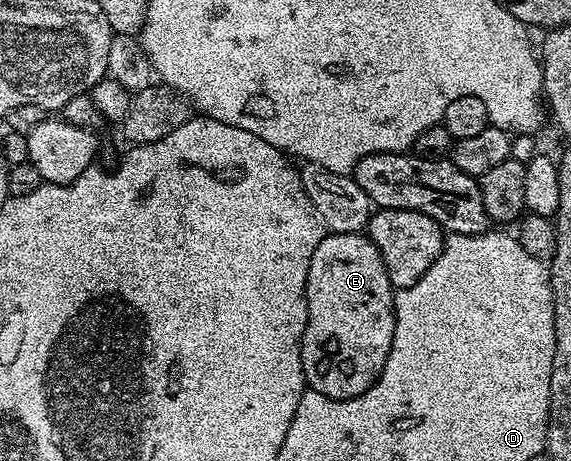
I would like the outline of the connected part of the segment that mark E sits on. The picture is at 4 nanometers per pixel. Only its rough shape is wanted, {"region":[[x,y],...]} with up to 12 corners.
{"region":[[329,234],[307,268],[308,389],[354,398],[393,348],[369,237]]}

